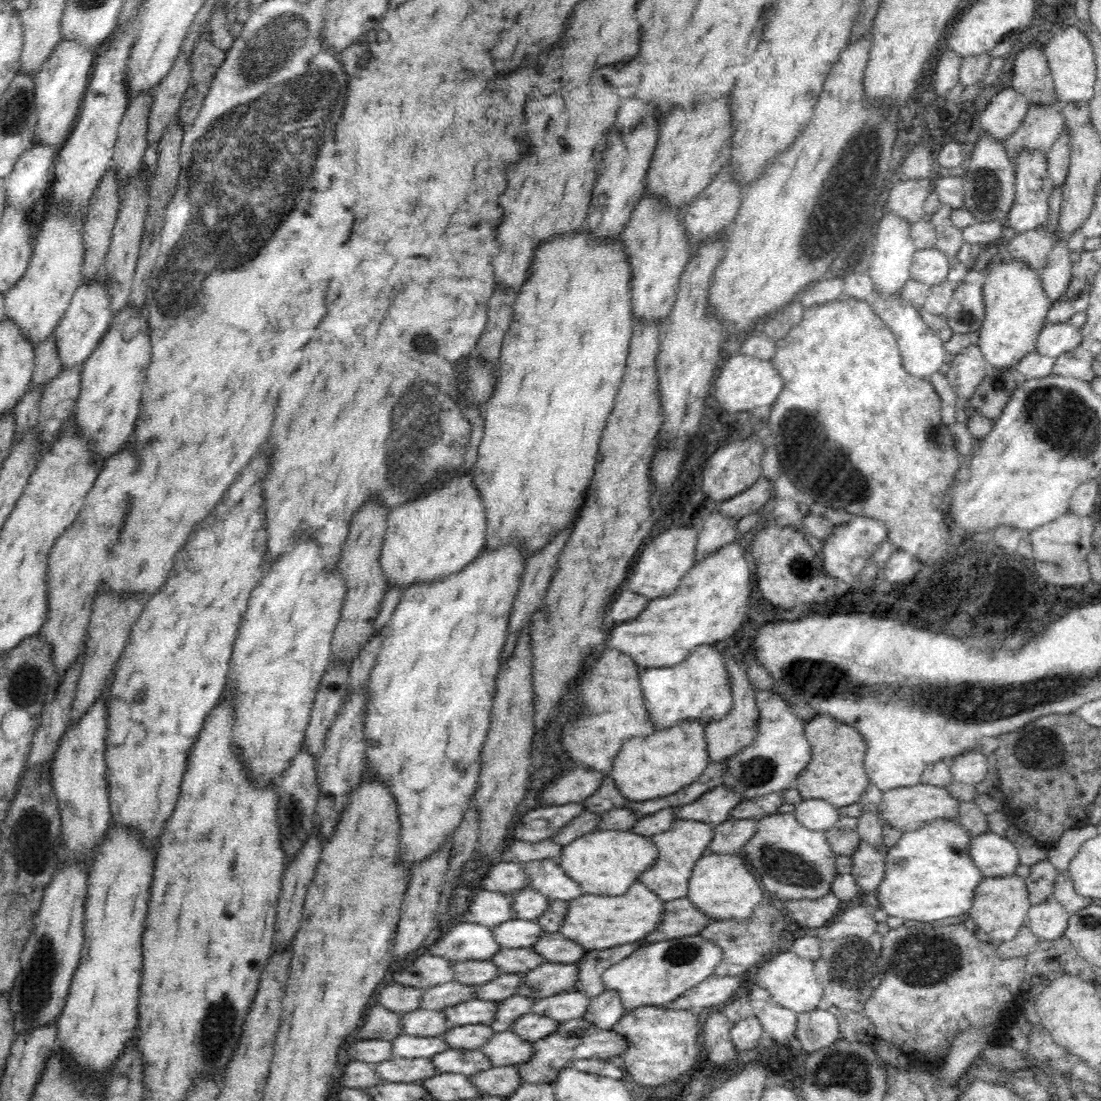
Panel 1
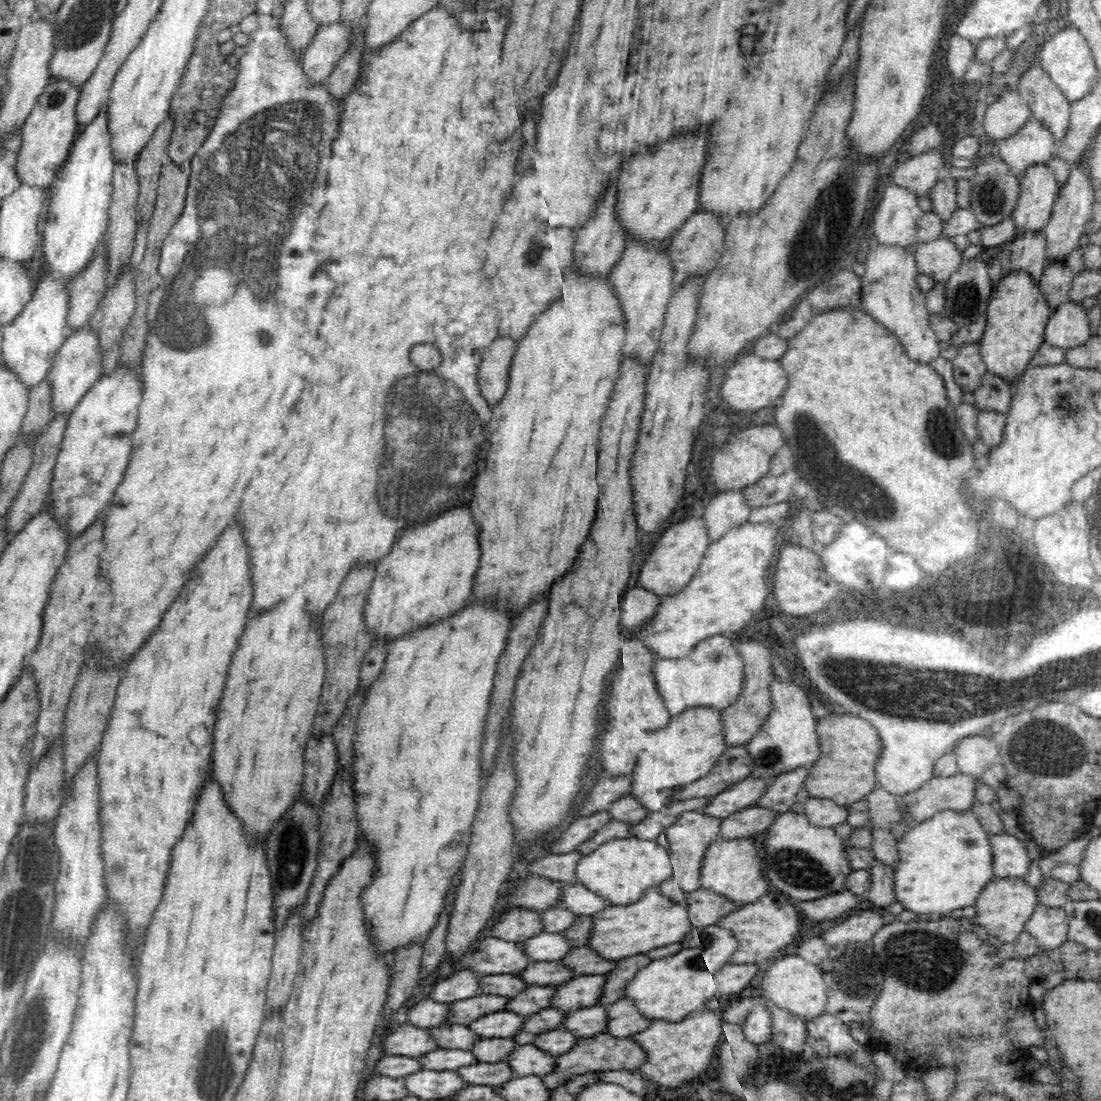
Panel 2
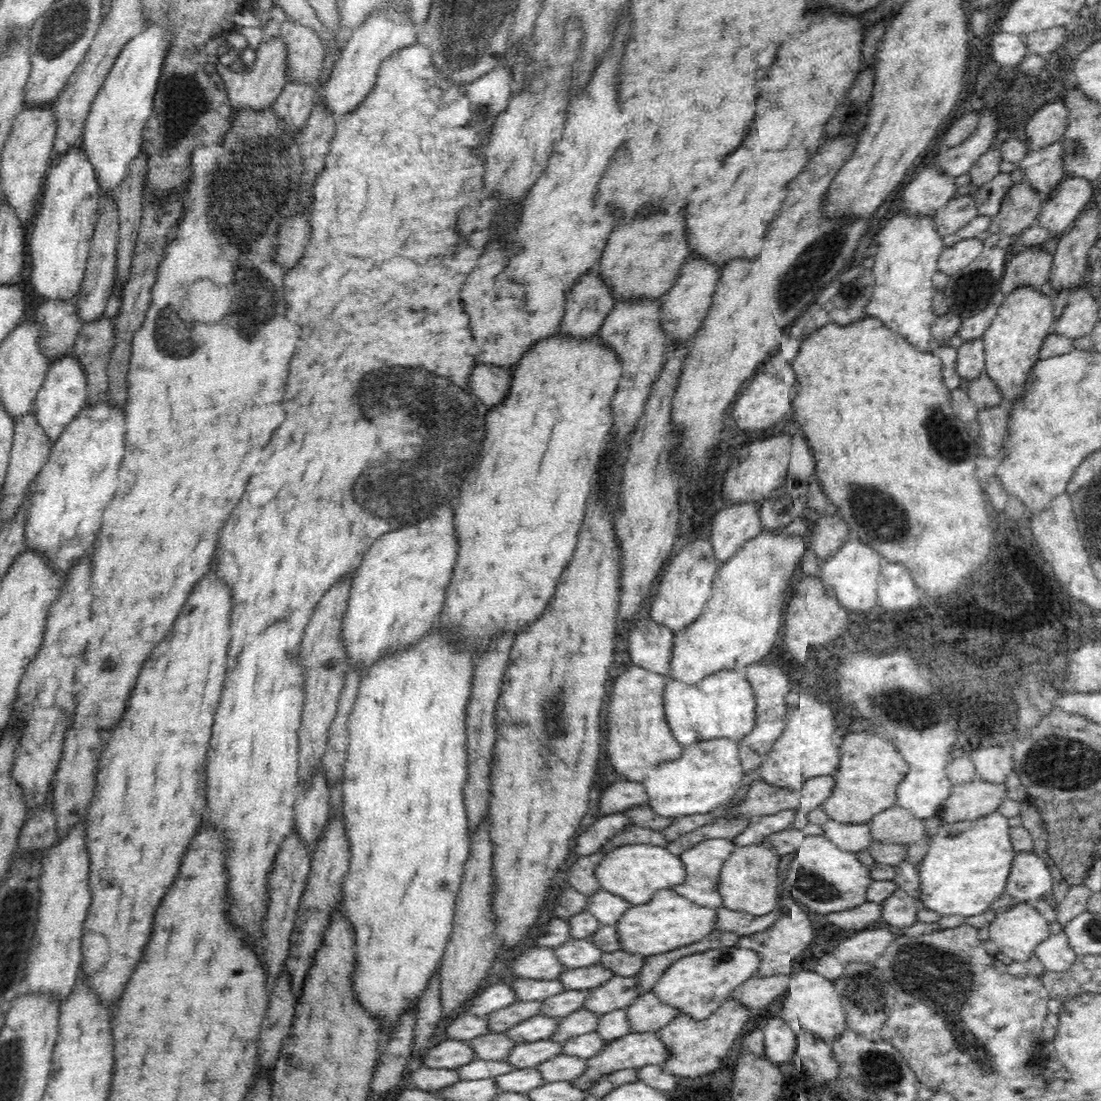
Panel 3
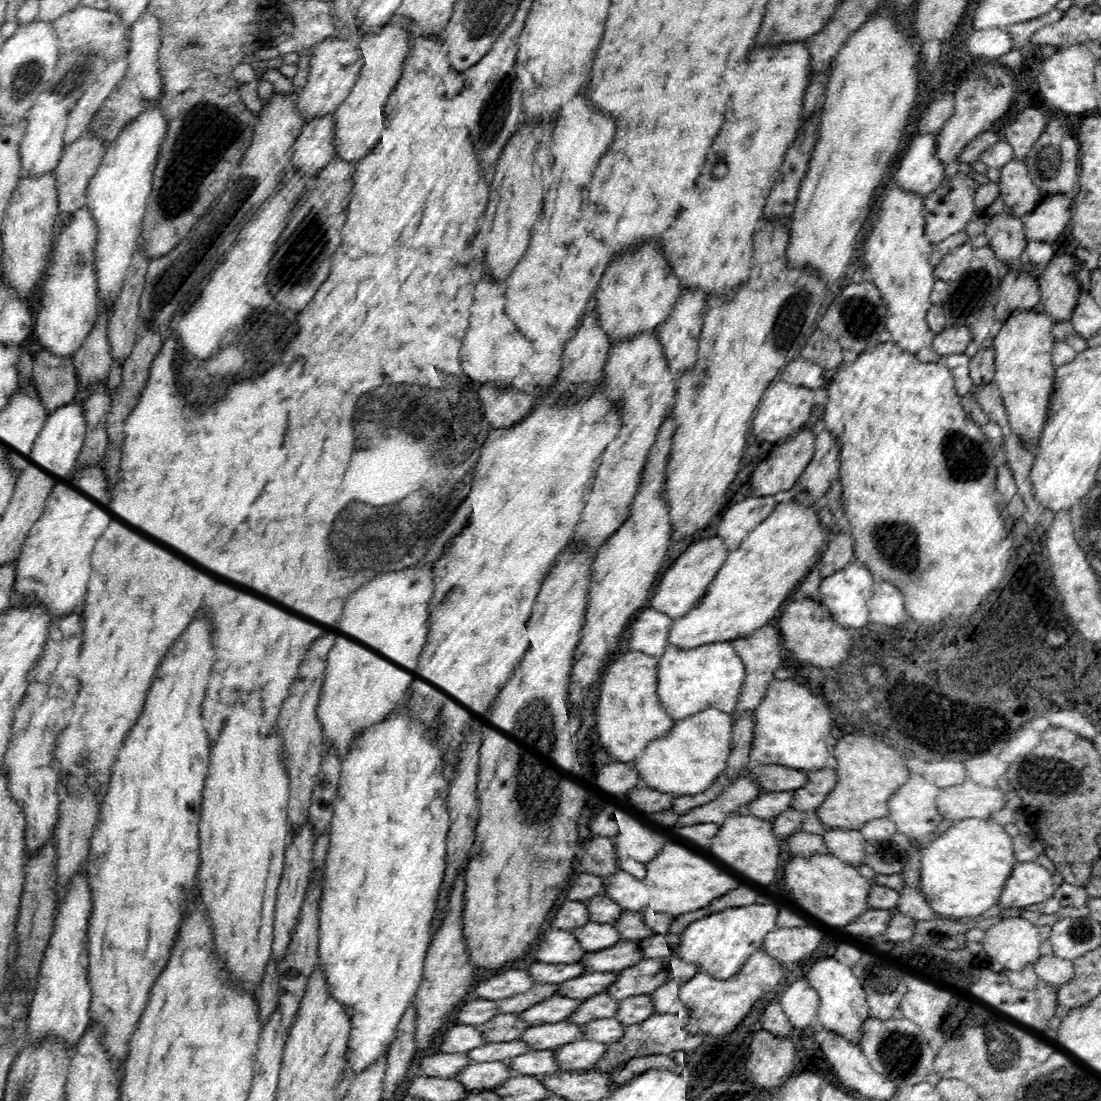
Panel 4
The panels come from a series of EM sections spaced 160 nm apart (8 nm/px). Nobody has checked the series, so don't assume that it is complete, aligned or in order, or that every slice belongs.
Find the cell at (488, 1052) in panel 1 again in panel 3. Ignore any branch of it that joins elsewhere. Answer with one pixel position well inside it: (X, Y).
(561, 1068)

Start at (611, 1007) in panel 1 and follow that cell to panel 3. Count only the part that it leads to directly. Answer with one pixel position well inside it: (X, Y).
(647, 1014)

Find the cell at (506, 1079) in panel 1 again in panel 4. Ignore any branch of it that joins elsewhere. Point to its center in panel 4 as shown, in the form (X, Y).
(579, 1087)

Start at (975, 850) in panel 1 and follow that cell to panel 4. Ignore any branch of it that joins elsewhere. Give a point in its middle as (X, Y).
(1030, 884)

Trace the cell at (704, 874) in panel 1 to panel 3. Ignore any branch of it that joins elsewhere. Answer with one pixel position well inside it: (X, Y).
(749, 882)

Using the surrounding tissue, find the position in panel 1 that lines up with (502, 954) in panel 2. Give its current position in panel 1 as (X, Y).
(500, 945)

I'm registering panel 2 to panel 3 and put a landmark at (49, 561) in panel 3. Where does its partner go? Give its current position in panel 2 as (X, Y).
(45, 565)

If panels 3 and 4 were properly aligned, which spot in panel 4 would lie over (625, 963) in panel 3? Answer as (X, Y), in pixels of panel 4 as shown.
(629, 942)

